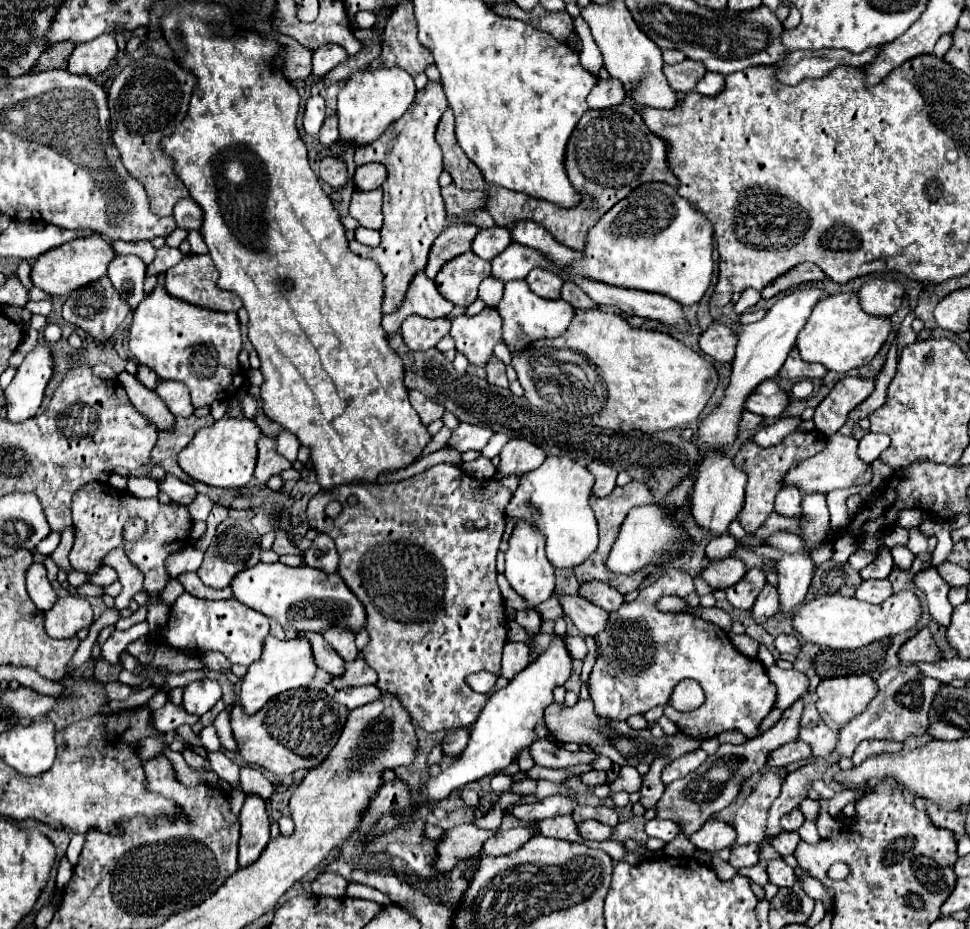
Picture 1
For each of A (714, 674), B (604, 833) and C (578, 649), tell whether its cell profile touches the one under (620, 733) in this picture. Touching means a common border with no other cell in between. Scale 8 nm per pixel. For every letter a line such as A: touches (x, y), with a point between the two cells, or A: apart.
A: touches (603, 716)
B: apart
C: apart

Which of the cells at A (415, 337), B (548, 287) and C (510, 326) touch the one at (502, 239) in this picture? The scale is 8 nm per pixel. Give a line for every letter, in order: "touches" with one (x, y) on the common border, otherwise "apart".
A: apart
B: apart
C: apart

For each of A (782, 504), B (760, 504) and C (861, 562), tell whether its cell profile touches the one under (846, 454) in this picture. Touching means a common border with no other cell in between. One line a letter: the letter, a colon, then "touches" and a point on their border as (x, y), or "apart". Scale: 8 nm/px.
A: touches (795, 487)
B: touches (804, 459)
C: apart

